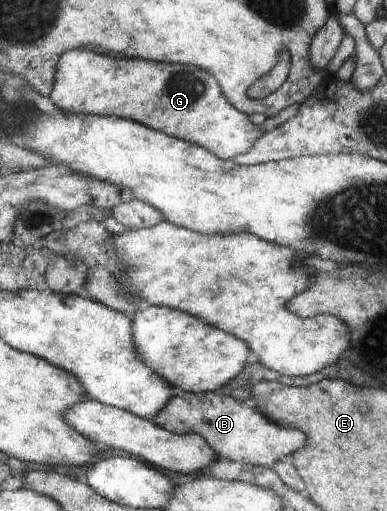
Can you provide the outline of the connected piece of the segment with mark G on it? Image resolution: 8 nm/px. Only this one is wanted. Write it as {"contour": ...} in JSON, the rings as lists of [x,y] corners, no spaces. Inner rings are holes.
{"contour":[[[78,49],[70,51],[70,55],[64,55],[61,59],[57,71],[57,85],[50,98],[66,113],[96,113],[132,119],[136,123],[166,131],[168,135],[198,144],[223,160],[233,160],[237,155],[250,151],[256,139],[264,133],[262,124],[254,124],[248,114],[238,111],[238,108],[226,99],[216,79],[208,71],[188,65],[154,63],[144,59],[114,59],[98,55],[88,49]]]}

